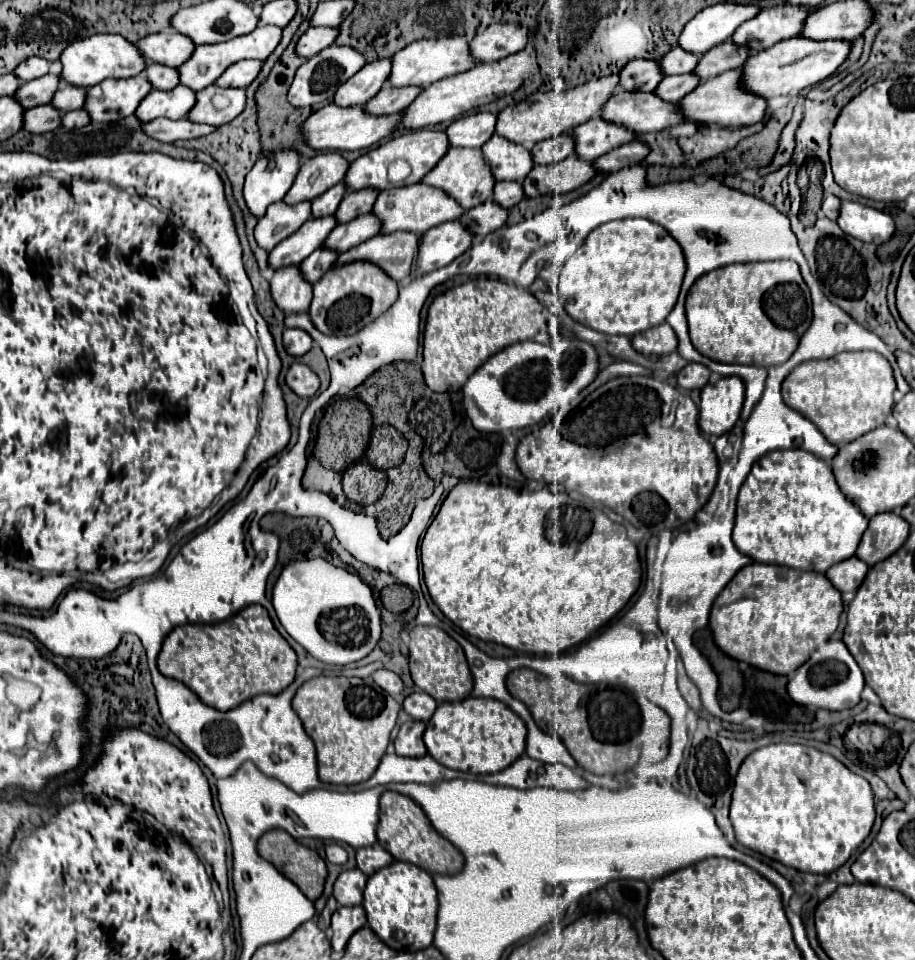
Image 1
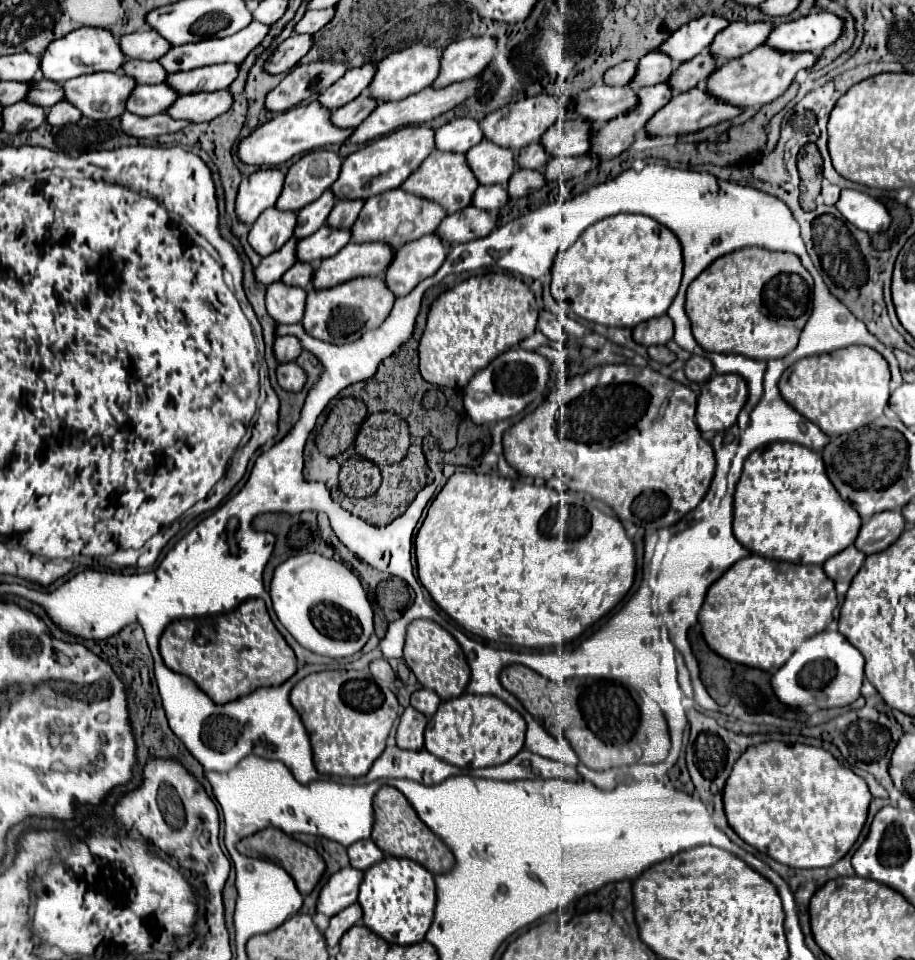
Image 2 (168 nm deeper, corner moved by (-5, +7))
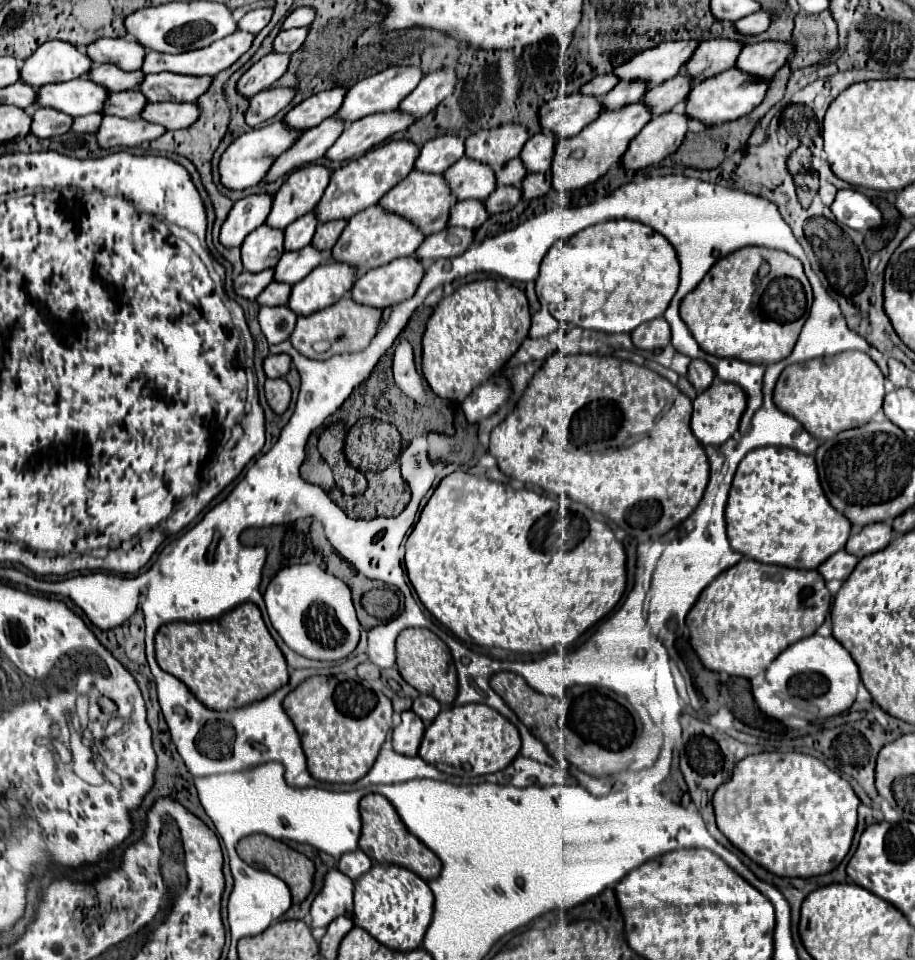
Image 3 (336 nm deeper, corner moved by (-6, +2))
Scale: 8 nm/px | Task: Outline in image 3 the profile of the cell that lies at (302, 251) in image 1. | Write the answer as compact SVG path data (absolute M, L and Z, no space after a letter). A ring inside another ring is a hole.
M266 269L260 273L244 271L242 275L238 275L234 279L234 289L238 295L242 295L246 299L256 299L268 287L270 281L274 281L274 269Z

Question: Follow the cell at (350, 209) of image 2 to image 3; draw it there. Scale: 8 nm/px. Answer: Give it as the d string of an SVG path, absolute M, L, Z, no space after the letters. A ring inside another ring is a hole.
M342 219L320 223L318 229L316 229L316 235L312 239L312 245L318 247L318 249L330 249L338 241L338 235L344 231L346 223L348 221L342 221Z

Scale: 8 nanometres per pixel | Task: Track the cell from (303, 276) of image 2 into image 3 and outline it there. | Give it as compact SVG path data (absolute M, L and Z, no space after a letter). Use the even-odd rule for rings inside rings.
M274 281L274 283L270 283L270 285L258 295L256 301L258 301L260 305L270 305L270 307L274 307L274 305L284 305L284 303L288 303L290 291L292 291L292 287L290 287L288 283L278 283L278 281Z

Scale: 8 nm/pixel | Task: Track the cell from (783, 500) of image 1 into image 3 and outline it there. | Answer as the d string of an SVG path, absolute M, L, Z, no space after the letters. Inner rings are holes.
M760 447L750 451L738 465L726 505L726 529L732 549L754 561L794 569L800 565L806 569L816 569L846 545L852 527L850 521L844 515L838 515L838 511L834 511L830 501L824 497L812 455L802 455L788 447Z

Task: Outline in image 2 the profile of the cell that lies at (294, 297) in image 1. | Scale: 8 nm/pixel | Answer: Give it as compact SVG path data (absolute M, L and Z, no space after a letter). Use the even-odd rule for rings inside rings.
M273 282L267 286L267 314L275 320L275 324L297 324L305 312L305 298L305 290Z

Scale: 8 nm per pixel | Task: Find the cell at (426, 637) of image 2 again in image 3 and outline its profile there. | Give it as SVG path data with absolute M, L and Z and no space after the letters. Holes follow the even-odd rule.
M412 627L412 629L404 629L398 635L396 665L398 665L398 671L404 677L404 681L410 683L416 691L438 699L438 703L444 707L450 707L456 701L458 675L456 675L452 653L446 647L446 643L438 635L434 635L430 629Z

